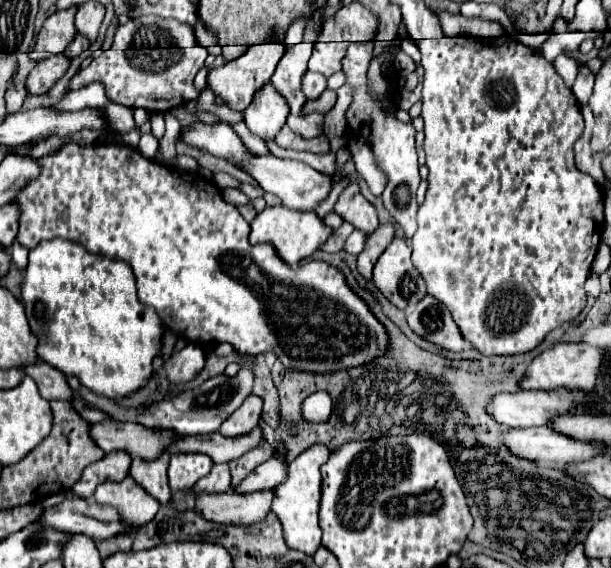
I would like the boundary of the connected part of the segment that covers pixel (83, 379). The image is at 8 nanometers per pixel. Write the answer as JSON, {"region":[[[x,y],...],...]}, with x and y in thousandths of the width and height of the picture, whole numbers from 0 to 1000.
{"region":[[[111,421],[65,424],[46,445],[46,470],[39,477],[36,530],[43,537],[43,558],[52,583],[65,593],[65,632],[108,660],[124,660],[131,674],[164,695],[193,699],[209,695],[239,678],[249,660],[249,632],[262,618],[262,597],[268,586],[262,558],[229,537],[223,523],[223,495],[216,470],[206,460],[170,452],[167,445],[147,445],[131,428]]]}

